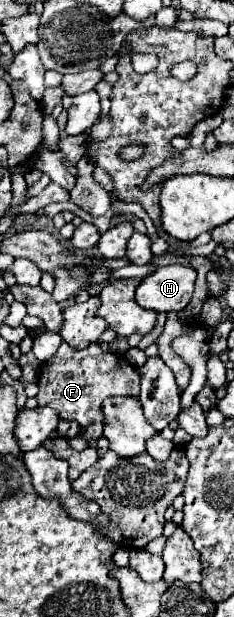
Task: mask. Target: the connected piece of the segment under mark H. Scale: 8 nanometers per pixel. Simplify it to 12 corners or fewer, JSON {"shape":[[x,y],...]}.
{"shape":[[181,263],[141,281],[135,299],[157,313],[181,311],[197,271]]}

